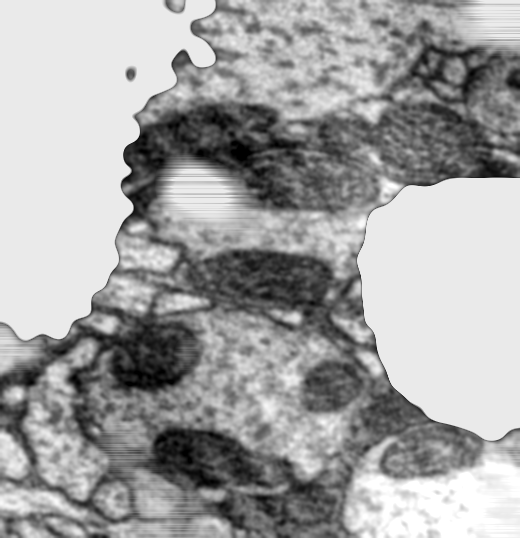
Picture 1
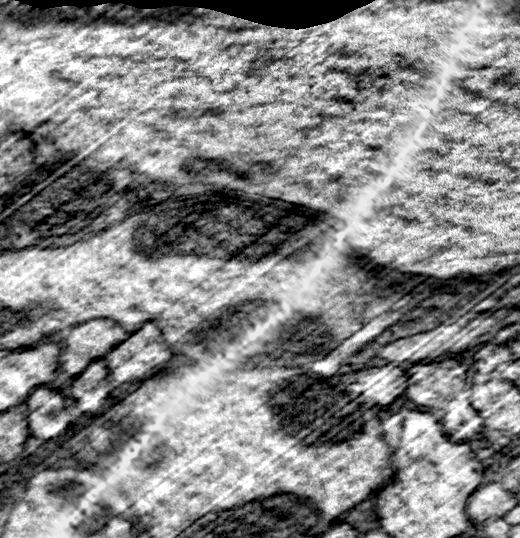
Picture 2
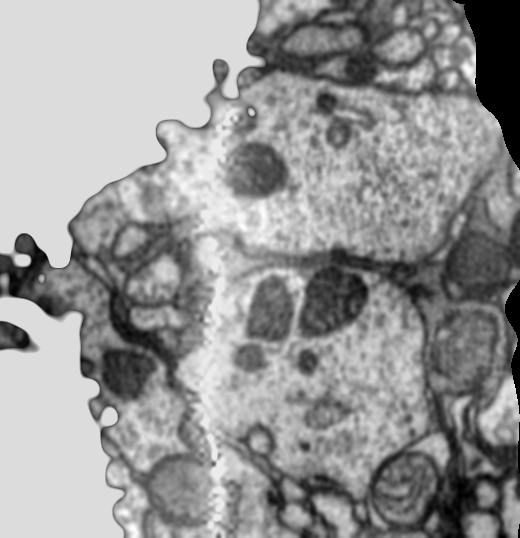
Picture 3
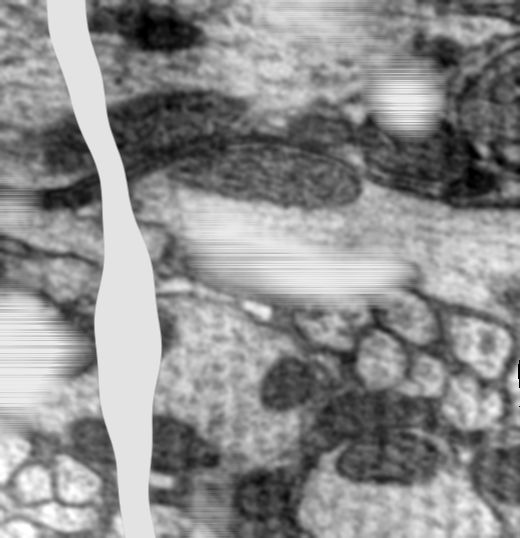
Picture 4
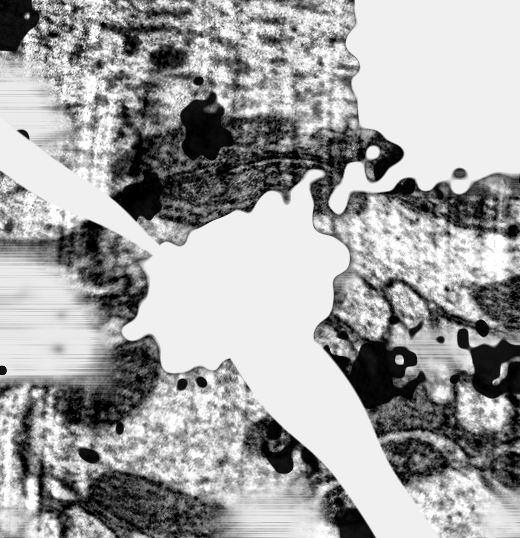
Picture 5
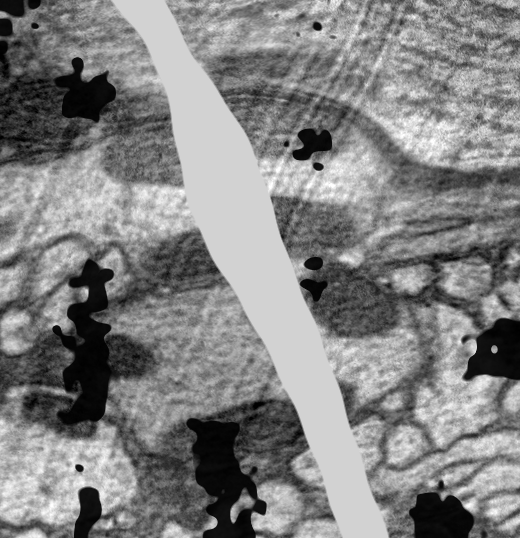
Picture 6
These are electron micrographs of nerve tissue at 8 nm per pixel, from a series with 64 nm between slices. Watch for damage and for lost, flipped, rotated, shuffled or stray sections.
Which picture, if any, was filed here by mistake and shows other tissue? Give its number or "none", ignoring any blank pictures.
3

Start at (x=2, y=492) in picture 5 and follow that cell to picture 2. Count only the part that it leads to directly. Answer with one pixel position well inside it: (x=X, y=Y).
(x=425, y=507)

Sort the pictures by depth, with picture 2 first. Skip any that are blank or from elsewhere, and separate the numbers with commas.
2, 6, 5, 1, 4

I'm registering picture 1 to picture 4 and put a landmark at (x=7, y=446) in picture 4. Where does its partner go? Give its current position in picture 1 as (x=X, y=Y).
(x=86, y=466)

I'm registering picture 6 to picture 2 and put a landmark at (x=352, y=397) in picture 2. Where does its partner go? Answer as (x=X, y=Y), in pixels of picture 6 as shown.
(x=380, y=289)

